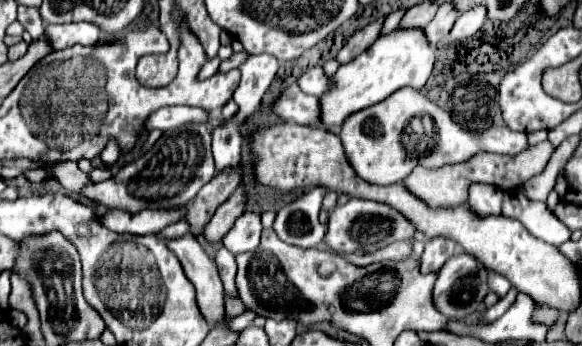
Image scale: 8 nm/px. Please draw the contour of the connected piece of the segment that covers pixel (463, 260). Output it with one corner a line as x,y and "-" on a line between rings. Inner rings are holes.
468,252
454,254
438,272
438,280
434,286
434,304
448,318
464,318
476,312
482,306
484,296
490,292
488,276
492,274
488,268
478,268
478,260

